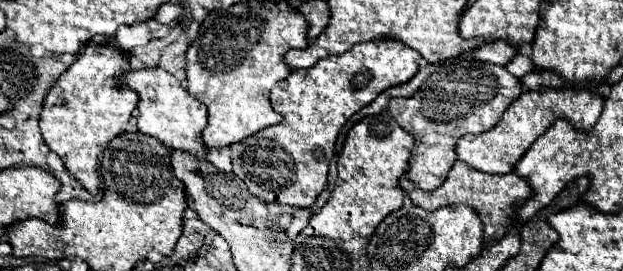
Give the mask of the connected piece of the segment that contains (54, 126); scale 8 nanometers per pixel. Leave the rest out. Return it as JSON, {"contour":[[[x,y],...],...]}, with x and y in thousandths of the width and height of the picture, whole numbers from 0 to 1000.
{"contour":[[[181,151],[143,159],[136,196],[130,196],[82,314],[69,380],[63,469],[72,528],[104,594],[108,631],[127,661],[146,720],[159,712],[159,579],[175,520],[201,483],[223,373],[223,351],[213,328],[188,306],[188,284],[204,262],[210,262],[204,188],[188,173]]]}

